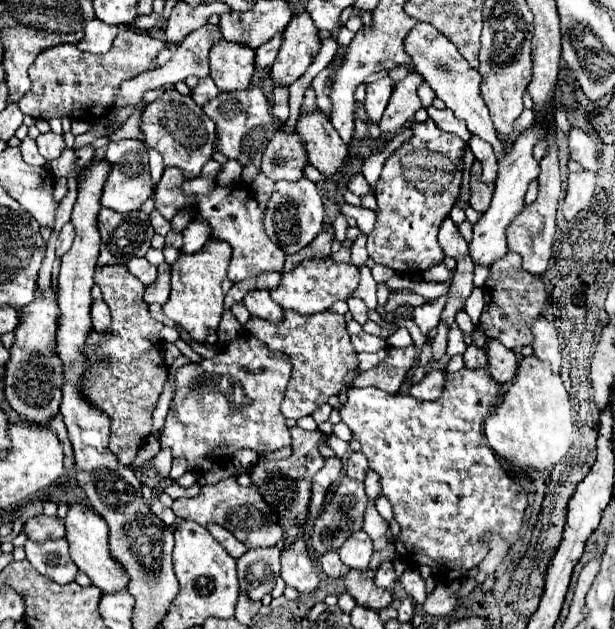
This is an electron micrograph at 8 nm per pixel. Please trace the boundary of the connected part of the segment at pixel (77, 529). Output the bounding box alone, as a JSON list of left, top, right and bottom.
[64,502,126,592]

